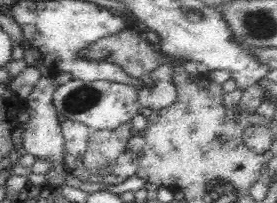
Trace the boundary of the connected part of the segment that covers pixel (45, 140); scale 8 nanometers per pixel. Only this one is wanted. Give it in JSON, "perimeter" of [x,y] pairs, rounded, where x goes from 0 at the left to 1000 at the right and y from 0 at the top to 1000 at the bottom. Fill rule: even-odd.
{"perimeter":[[[159,365],[130,424],[116,433],[116,453],[90,498],[101,527],[108,591],[87,616],[94,635],[79,640],[76,754],[101,754],[137,778],[181,783],[191,803],[173,857],[162,857],[177,916],[220,916],[238,906],[238,872],[256,842],[231,808],[227,759],[235,754],[231,675],[220,635],[220,601],[209,591],[209,547],[188,507],[188,463],[202,443],[202,424],[188,409],[184,365]]]}

